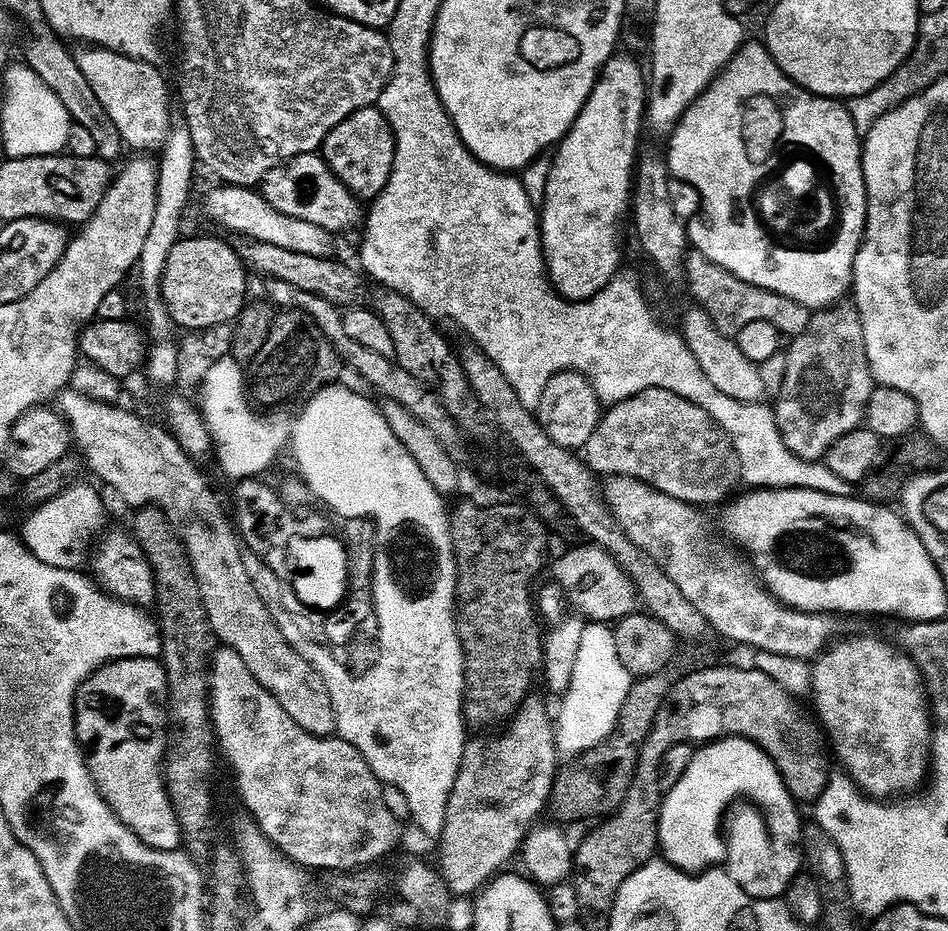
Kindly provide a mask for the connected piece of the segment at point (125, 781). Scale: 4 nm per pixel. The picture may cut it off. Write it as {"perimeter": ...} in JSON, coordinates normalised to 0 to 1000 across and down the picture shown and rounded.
{"perimeter":[[[129,705],[100,718],[80,742],[80,795],[91,809],[93,829],[116,870],[154,909],[187,914],[191,910],[190,884],[173,843],[173,805],[179,794],[177,734],[172,712],[158,705]]]}

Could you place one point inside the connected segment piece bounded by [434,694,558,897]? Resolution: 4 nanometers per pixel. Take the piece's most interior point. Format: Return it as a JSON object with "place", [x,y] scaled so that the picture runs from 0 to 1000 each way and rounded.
{"place":[531,840]}

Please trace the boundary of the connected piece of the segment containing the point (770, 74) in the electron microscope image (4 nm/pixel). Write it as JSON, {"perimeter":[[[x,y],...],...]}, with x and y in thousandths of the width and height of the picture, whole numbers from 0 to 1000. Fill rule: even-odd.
{"perimeter":[[[792,42],[782,47],[768,70],[747,89],[745,98],[732,105],[732,110],[717,125],[703,154],[706,186],[712,192],[714,189],[715,192],[723,193],[728,201],[734,202],[738,209],[738,232],[725,237],[726,261],[733,270],[749,277],[749,281],[762,286],[762,290],[770,290],[770,294],[783,299],[783,303],[816,311],[829,320],[838,320],[838,324],[846,324],[846,329],[853,333],[876,331],[896,317],[901,277],[911,255],[914,200],[907,173],[909,144],[901,135],[893,115],[885,106],[864,103],[842,92],[819,70],[805,47],[801,43]],[[833,153],[848,153],[857,157],[880,180],[882,200],[890,215],[892,228],[892,243],[888,243],[888,256],[861,256],[861,245],[876,243],[876,236],[867,236],[865,243],[859,241],[854,243],[857,247],[844,249],[844,258],[854,258],[852,264],[816,264],[795,238],[795,232],[789,223],[791,198],[795,198],[804,189],[804,185],[808,185],[816,176],[819,163]]]}

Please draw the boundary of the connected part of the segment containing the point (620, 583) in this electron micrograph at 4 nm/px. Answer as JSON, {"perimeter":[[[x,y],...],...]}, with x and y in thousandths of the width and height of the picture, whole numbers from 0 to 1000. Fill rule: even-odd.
{"perimeter":[[[612,582],[609,589],[589,598],[581,622],[595,633],[602,652],[604,649],[604,654],[621,667],[649,668],[672,656],[671,628],[640,591],[623,582]]]}

